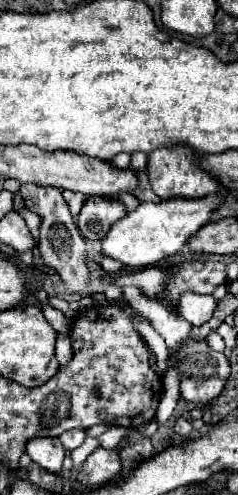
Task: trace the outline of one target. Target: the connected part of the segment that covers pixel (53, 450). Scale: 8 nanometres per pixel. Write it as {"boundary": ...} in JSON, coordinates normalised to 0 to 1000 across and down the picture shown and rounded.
{"boundary":[[[139,883],[113,895],[113,919],[139,935],[181,943],[206,956],[256,956],[273,907],[248,887],[223,883]]]}

